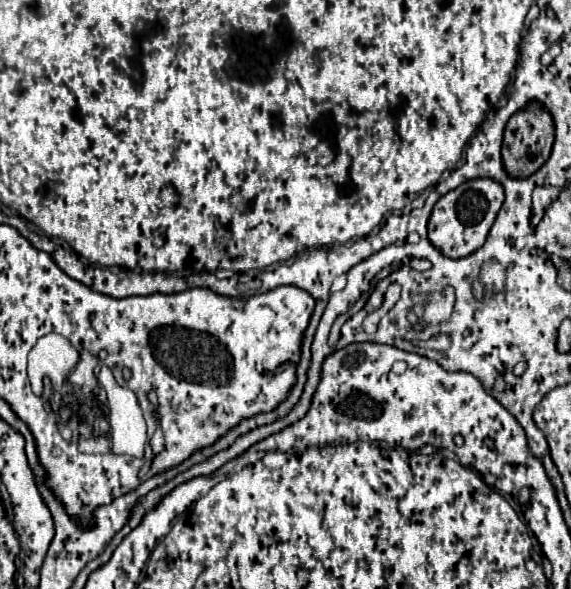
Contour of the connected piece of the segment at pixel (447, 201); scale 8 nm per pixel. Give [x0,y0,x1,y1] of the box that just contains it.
[427,178,505,258]

